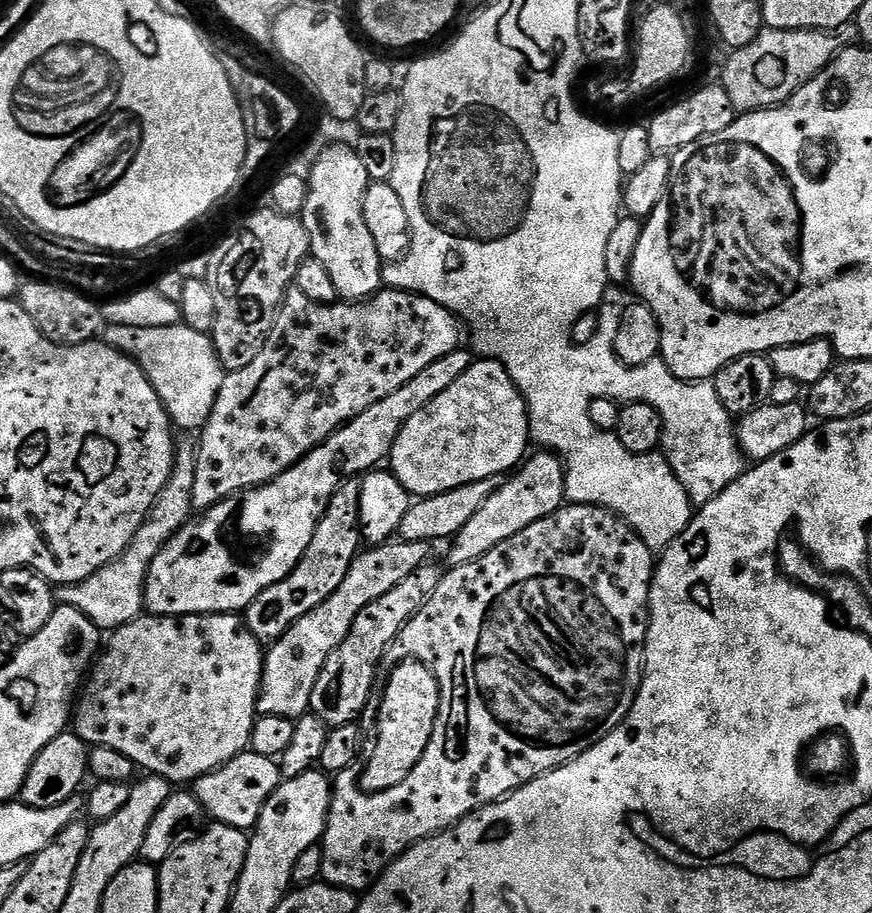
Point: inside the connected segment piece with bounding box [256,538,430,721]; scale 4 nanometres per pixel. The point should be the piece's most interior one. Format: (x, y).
(291, 667)

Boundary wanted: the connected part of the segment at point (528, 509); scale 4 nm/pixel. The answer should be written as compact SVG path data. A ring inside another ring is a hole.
M540 450L537 453L537 456L529 455L500 487L493 490L490 498L482 502L478 514L474 514L474 518L470 518L470 522L466 522L466 526L462 526L462 530L458 530L458 534L452 537L452 549L448 552L449 565L465 564L482 558L482 554L486 554L486 550L494 550L498 542L514 538L518 530L526 530L530 522L538 522L538 518L554 514L554 510L565 503L564 461L554 452Z

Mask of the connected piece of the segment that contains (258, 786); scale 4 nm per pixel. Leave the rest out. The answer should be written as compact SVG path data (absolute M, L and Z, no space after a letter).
M245 750L230 758L230 762L226 762L215 772L199 776L194 782L194 795L213 821L251 830L262 814L262 806L281 782L280 765L273 757Z

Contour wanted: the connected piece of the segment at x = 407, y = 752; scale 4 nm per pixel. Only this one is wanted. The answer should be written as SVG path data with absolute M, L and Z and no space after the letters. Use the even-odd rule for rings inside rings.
M404 658L397 664L400 665L389 674L384 684L372 757L360 776L359 787L365 792L381 792L390 790L390 786L398 786L398 782L418 766L418 758L426 754L426 746L434 734L440 709L440 687L436 676L420 660Z

